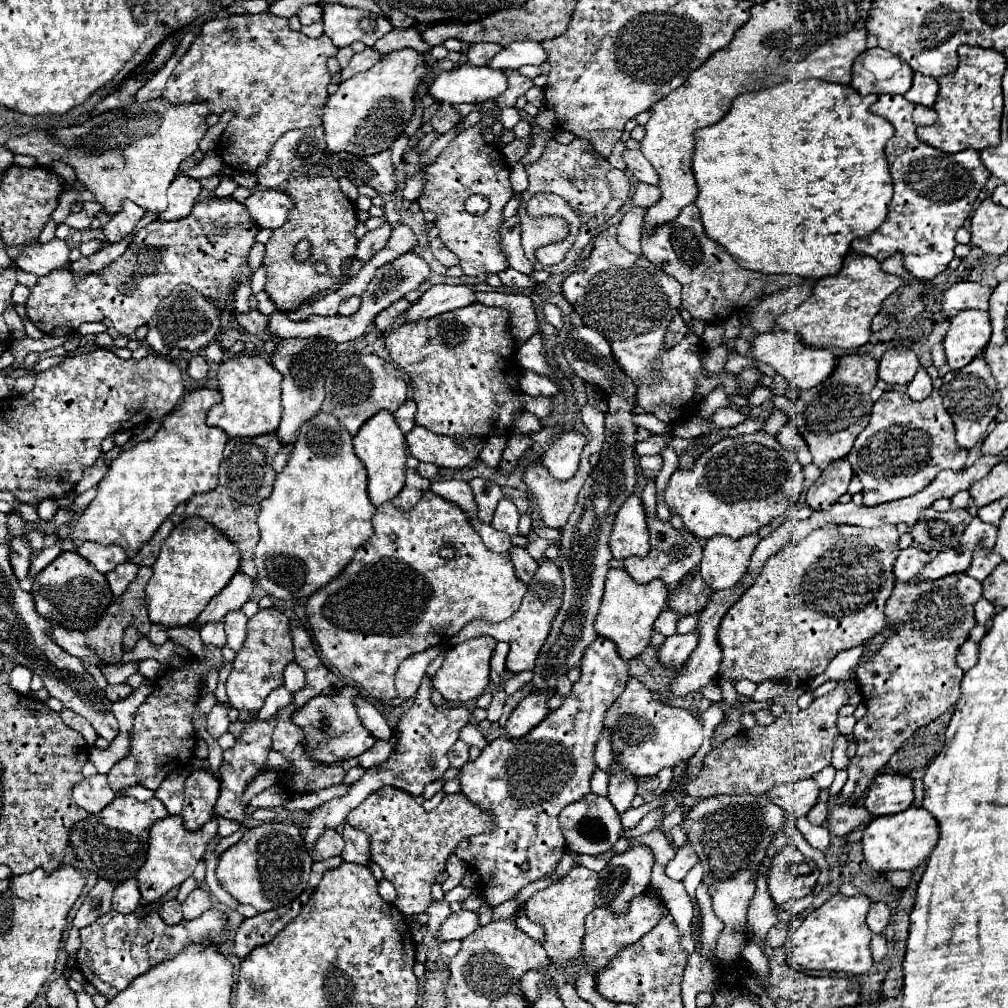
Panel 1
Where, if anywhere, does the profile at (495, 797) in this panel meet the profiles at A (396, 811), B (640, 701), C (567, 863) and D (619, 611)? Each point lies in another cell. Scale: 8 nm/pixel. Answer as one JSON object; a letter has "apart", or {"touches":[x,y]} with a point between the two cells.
{"A":{"touches":[480,809]},"B":{"touches":[615,699]},"C":{"touches":[558,864]},"D":{"touches":[615,646]}}

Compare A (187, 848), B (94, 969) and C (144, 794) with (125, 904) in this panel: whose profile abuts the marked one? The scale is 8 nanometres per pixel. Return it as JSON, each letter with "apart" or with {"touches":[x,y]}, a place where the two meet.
{"A":{"touches":[139,890]},"B":{"touches":[122,912]},"C":"apart"}

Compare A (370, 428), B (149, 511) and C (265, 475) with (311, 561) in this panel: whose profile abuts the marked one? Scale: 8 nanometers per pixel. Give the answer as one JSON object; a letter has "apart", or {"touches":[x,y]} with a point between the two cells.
{"A":{"touches":[366,472]},"B":"apart","C":{"touches":[259,527]}}

